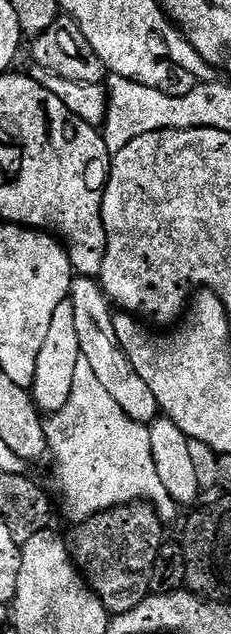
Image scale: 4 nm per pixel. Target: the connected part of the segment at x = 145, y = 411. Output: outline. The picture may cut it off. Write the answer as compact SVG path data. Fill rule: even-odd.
M75 277L68 301L74 306L76 312L76 332L80 335L82 358L88 360L92 372L96 372L96 380L100 380L100 385L111 394L116 404L120 404L120 408L124 408L128 416L132 416L132 420L143 424L157 421L160 411L156 396L152 396L152 388L148 388L148 384L140 380L136 368L132 368L128 356L120 348L120 340L116 340L115 311L101 285L93 278Z

